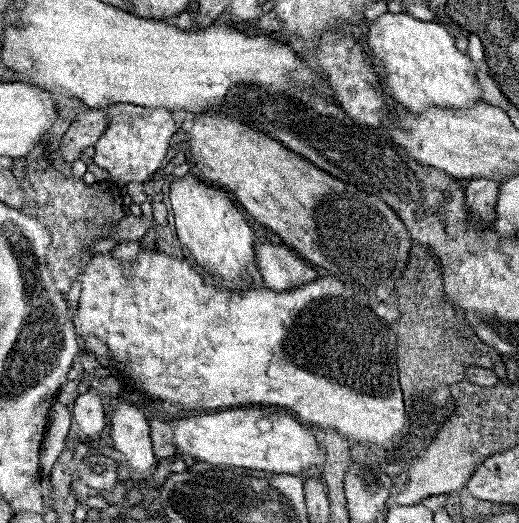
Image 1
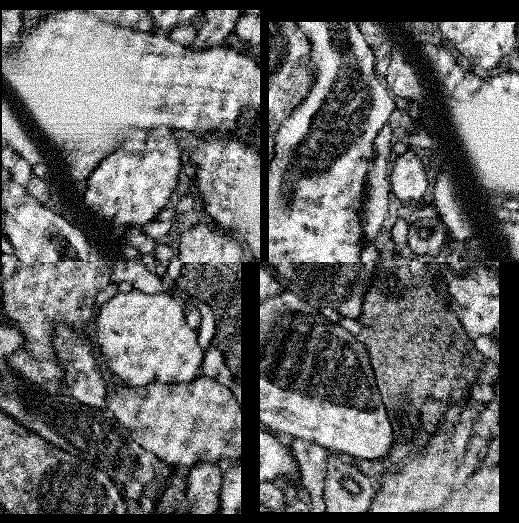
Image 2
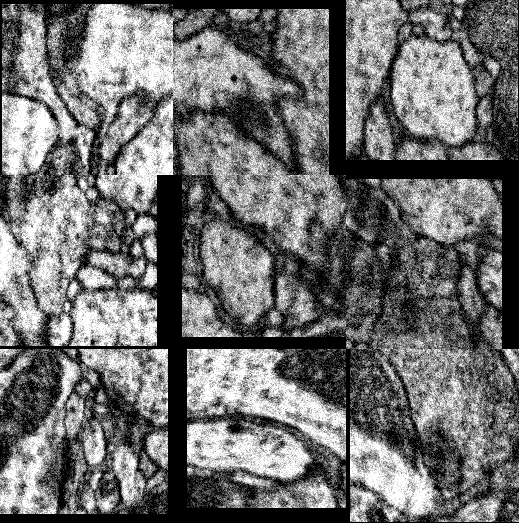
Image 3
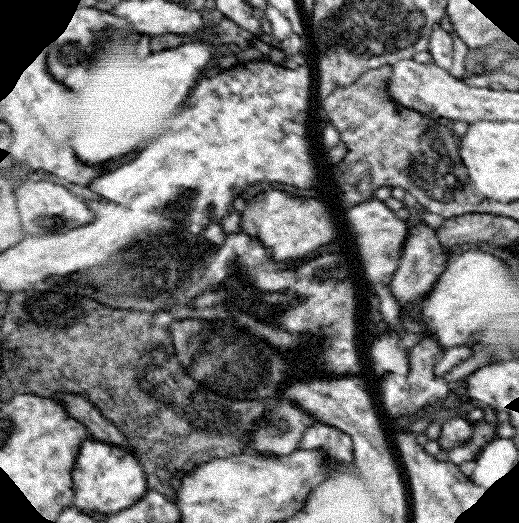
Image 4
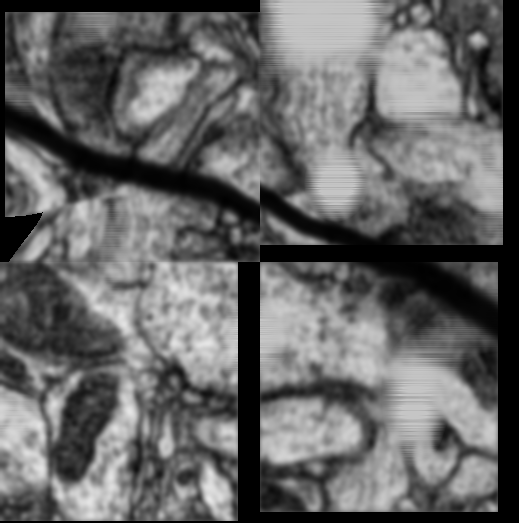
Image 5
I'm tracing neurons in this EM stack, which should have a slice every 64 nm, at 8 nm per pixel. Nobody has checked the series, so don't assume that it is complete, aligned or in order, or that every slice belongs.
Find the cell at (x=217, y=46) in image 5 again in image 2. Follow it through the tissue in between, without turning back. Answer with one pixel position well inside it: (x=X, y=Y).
(x=187, y=35)

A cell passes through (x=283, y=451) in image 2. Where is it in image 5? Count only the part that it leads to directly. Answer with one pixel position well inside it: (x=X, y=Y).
(x=277, y=434)

